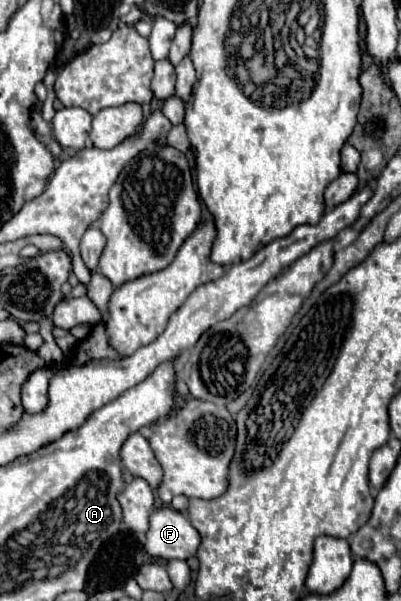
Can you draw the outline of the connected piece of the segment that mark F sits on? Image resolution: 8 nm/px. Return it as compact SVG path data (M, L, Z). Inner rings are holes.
M163 506L149 516L145 550L155 558L187 560L199 548L199 532L177 510Z

